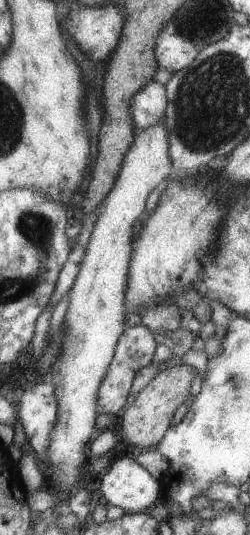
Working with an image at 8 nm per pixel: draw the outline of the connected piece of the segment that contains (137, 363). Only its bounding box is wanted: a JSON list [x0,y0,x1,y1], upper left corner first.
[97,323,158,416]

